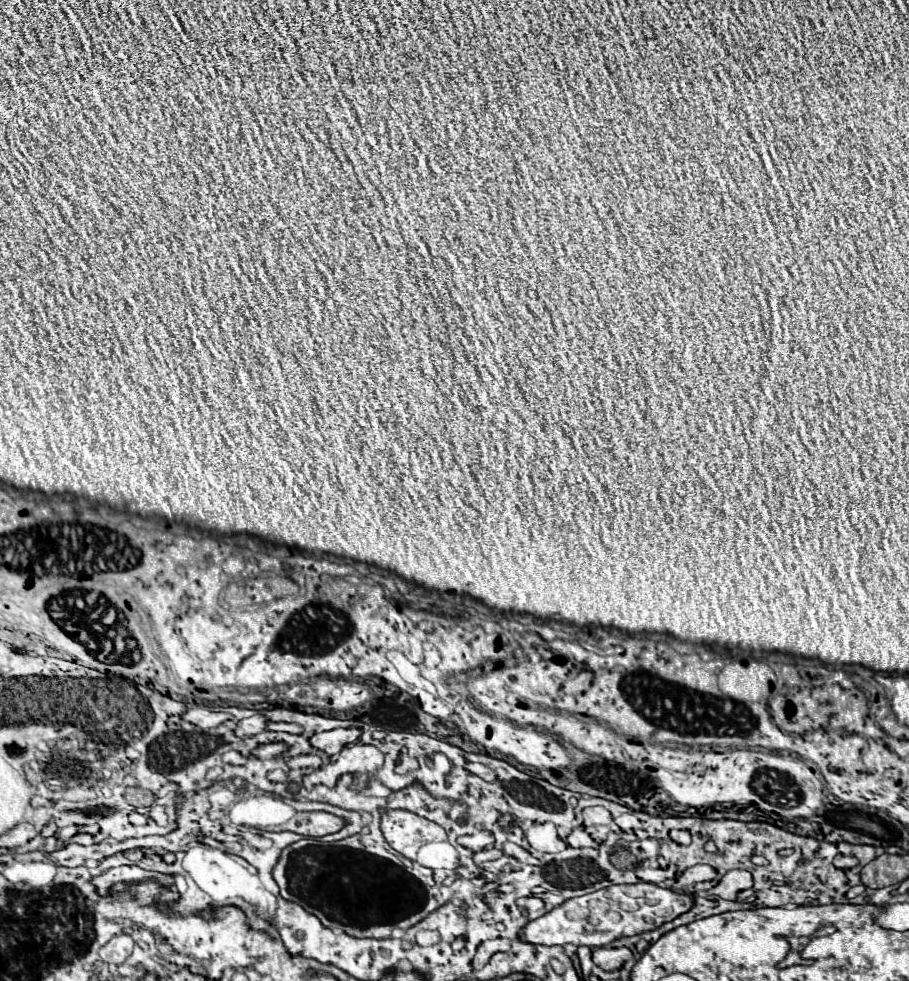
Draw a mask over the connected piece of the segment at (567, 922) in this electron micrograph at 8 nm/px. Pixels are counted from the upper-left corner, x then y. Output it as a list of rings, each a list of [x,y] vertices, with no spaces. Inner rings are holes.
[[[649,882],[637,884],[615,884],[579,898],[571,898],[537,920],[527,922],[519,938],[527,944],[575,944],[575,946],[605,946],[621,936],[633,936],[661,926],[687,912],[693,906],[689,894],[677,894],[669,888],[661,888]]]

